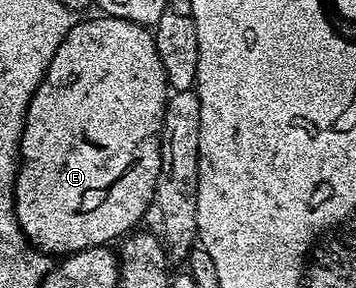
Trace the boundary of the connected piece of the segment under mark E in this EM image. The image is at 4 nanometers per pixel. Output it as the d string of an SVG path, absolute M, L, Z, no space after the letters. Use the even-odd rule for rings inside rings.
M88 18L77 21L74 28L58 44L58 52L54 52L54 60L50 60L50 68L38 84L34 96L30 100L30 108L26 112L24 131L20 141L20 157L16 172L16 219L29 242L38 250L49 256L67 256L79 250L106 246L123 239L129 232L141 225L144 213L150 210L156 197L156 185L160 179L160 144L164 133L164 113L166 112L170 87L166 80L166 72L162 68L162 60L158 60L158 48L153 31L137 22L121 18Z

